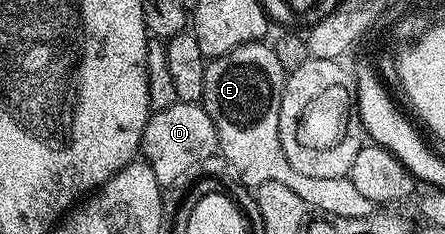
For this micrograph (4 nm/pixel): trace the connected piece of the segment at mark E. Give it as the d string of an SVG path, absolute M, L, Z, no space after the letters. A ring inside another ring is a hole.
M265 42L240 45L220 57L209 60L204 69L203 95L201 105L212 117L212 125L216 125L218 134L218 151L226 158L228 166L232 167L241 183L257 189L268 181L277 181L296 193L311 212L336 217L368 217L375 214L376 205L364 193L356 190L349 177L344 179L325 179L324 177L307 177L297 172L284 157L284 149L280 145L280 101L282 86L286 84L287 72L283 71L280 61L276 61L273 46Z

